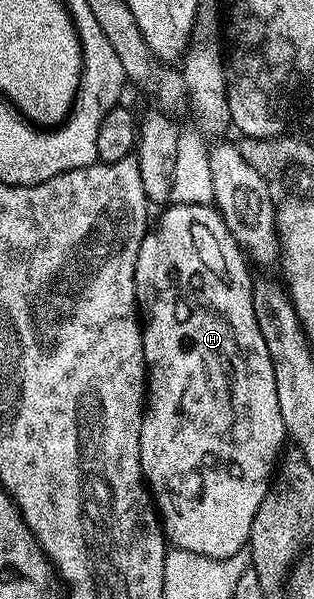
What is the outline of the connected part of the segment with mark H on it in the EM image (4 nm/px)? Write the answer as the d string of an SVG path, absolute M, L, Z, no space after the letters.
M171 203L166 210L155 224L153 221L144 242L140 242L134 279L140 316L144 321L142 341L146 359L146 407L140 426L142 479L148 485L167 541L180 550L192 550L192 554L204 554L208 558L223 560L247 547L252 518L256 518L256 510L260 510L260 502L264 502L266 492L270 489L276 465L283 455L282 443L287 443L288 437L284 418L280 418L280 402L276 402L276 377L272 374L272 358L268 358L268 346L264 346L260 326L256 326L256 310L252 310L254 280L250 276L251 265L247 257L235 242L234 235L223 222L217 207L208 204Z

